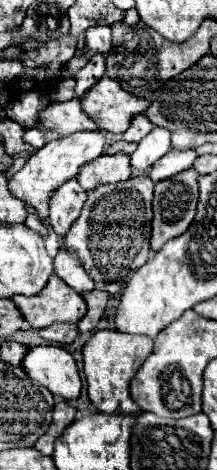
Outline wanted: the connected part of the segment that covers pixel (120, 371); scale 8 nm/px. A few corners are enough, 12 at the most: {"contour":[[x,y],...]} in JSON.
{"contour":[[97,330],[83,346],[99,412],[137,414],[129,382],[149,336]]}

